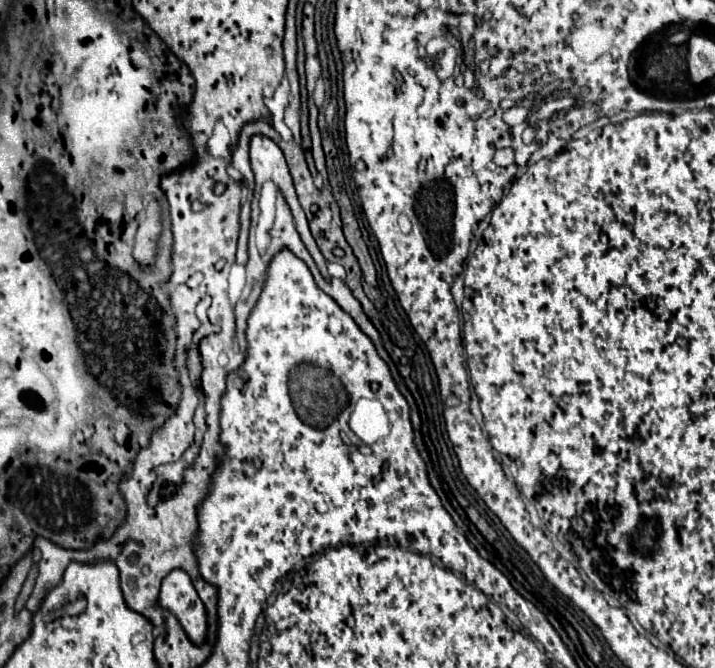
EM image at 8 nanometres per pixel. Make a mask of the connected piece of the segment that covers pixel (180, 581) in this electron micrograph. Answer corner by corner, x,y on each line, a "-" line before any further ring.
175,569
165,577
161,585
159,603
177,617
193,643
196,645
205,643
207,637
205,605
197,597
193,583
183,569

